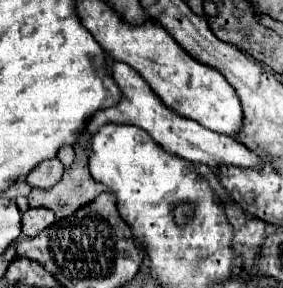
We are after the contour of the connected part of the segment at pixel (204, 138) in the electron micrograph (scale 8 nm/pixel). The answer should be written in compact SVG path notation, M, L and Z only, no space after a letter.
M107 59L107 63L109 63L109 75L113 75L113 81L121 87L121 103L113 105L105 111L97 111L97 115L91 115L91 119L87 123L87 129L91 135L97 133L99 127L103 127L107 123L129 123L129 125L137 125L137 127L145 129L155 139L155 143L165 147L165 151L179 155L181 159L191 161L191 163L205 163L209 167L217 167L223 163L225 165L231 163L237 167L259 167L263 163L253 151L249 151L247 147L237 143L233 137L205 129L203 125L199 125L191 119L179 117L177 113L167 109L133 67L129 67L125 63L117 63L113 59Z

